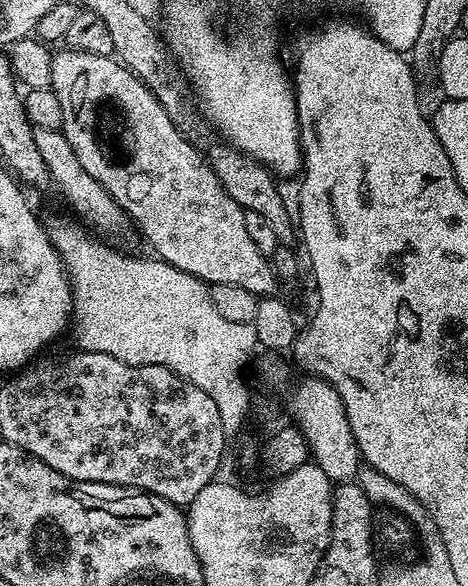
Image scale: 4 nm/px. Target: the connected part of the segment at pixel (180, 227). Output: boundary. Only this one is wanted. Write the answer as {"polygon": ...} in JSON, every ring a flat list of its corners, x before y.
{"polygon":[[73,50,55,51,52,55,52,78,49,89,60,100,63,111,61,132,68,138,80,166,116,198,131,221,138,223,142,236,154,247,153,255,167,260,176,270,184,270,211,286,227,284,244,287,258,298,277,293,280,287,274,265,256,246,244,226,247,212,224,190,220,178,207,164,205,155,191,146,176,130,172,118,160,102,136,78,125,64,114,56,84,54]]}

